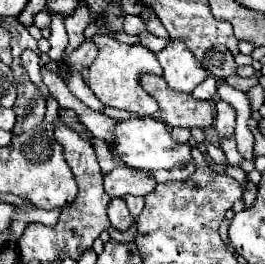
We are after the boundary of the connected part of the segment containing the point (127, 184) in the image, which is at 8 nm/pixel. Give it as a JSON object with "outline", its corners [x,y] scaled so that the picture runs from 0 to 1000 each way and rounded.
{"outline":[[[438,629],[423,652],[392,659],[392,720],[415,750],[460,750],[475,735],[498,742],[551,742],[581,720],[581,682],[551,674],[543,652],[498,644],[483,629]]]}

